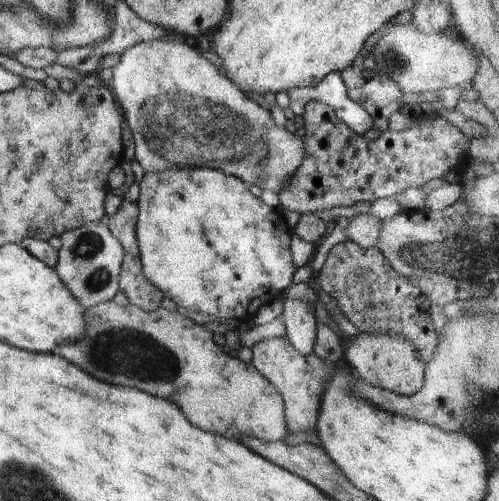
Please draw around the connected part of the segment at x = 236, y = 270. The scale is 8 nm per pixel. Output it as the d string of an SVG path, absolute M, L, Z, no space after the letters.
M174 168L172 170L162 170L162 172L145 172L139 184L140 195L137 200L139 215L136 225L136 240L138 240L138 248L140 248L142 272L146 274L148 282L154 284L164 294L164 297L168 296L172 302L184 306L186 310L196 310L200 314L212 316L218 322L220 320L245 320L251 319L257 314L261 306L276 300L290 286L292 277L297 270L290 250L292 230L287 227L282 210L269 207L262 199L250 193L249 186L244 184L240 178L218 169Z

